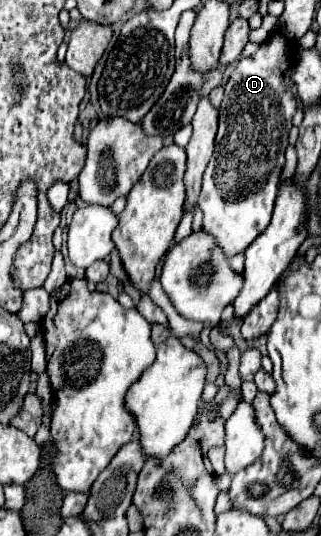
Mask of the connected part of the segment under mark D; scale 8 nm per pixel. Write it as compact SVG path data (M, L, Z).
M276 31L264 45L260 45L260 49L254 55L242 57L238 61L234 73L226 83L224 101L220 105L216 149L204 171L198 207L204 213L204 231L214 235L216 243L224 249L228 257L246 251L246 247L270 225L282 167L286 163L284 151L288 147L288 133L292 129L292 117L298 109L298 101L292 93L294 83L290 77L290 69L294 63L294 57L290 57L292 53L292 43L282 31Z

